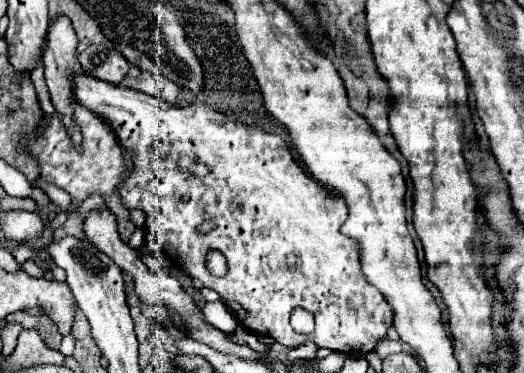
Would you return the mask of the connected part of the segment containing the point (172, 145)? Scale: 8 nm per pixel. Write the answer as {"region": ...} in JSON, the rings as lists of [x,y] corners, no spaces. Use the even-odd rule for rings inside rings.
{"region":[[[75,73],[75,95],[85,109],[101,117],[119,139],[119,145],[133,155],[133,171],[119,187],[123,207],[141,209],[147,215],[149,233],[165,245],[169,257],[205,287],[215,289],[241,321],[243,329],[273,337],[285,347],[299,347],[303,341],[313,341],[317,347],[355,357],[365,357],[387,337],[387,329],[393,325],[393,309],[383,293],[363,277],[359,245],[341,233],[341,225],[347,219],[343,197],[311,179],[279,135],[237,125],[209,105],[193,103],[189,107],[175,107],[161,97],[109,85],[83,73]],[[195,163],[205,163],[209,173],[195,177],[189,171]],[[203,221],[211,221],[215,227],[209,233],[199,233],[197,225]],[[213,249],[227,259],[227,273],[223,277],[215,277],[205,269],[207,253]],[[295,307],[313,313],[315,331],[311,335],[293,331],[289,317]]]}

